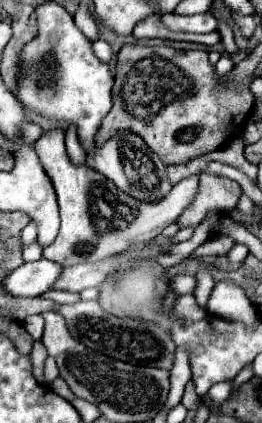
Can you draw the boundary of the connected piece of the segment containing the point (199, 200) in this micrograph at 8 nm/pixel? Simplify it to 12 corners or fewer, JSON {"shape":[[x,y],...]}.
{"shape":[[200,175],[194,205],[178,223],[190,227],[212,211],[230,213],[242,189],[232,179]]}

